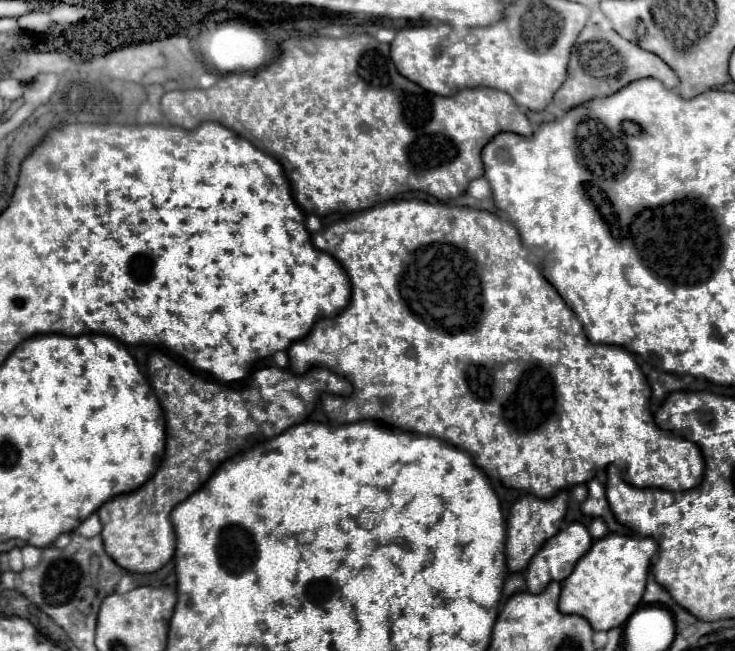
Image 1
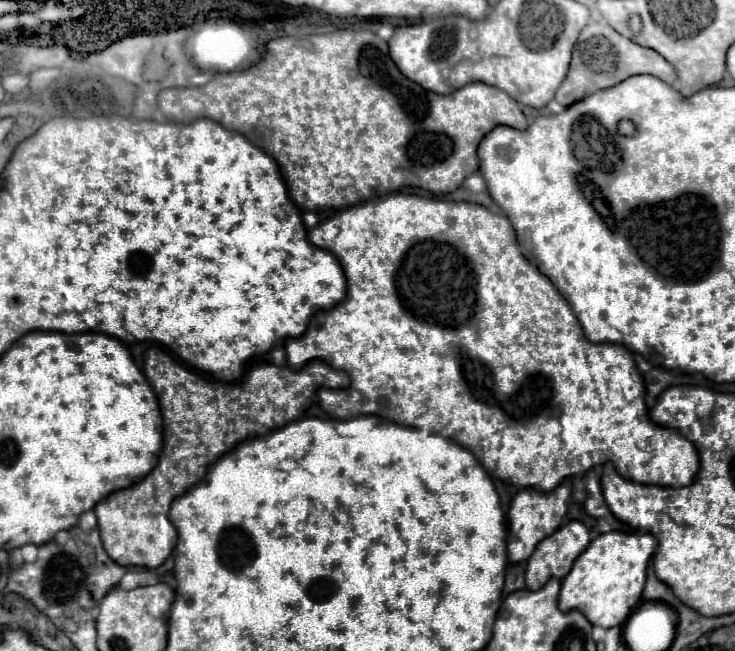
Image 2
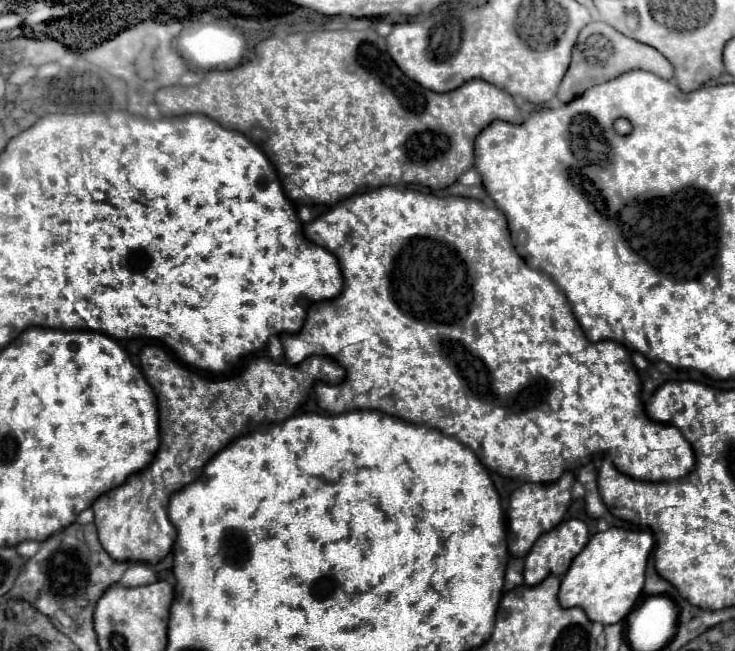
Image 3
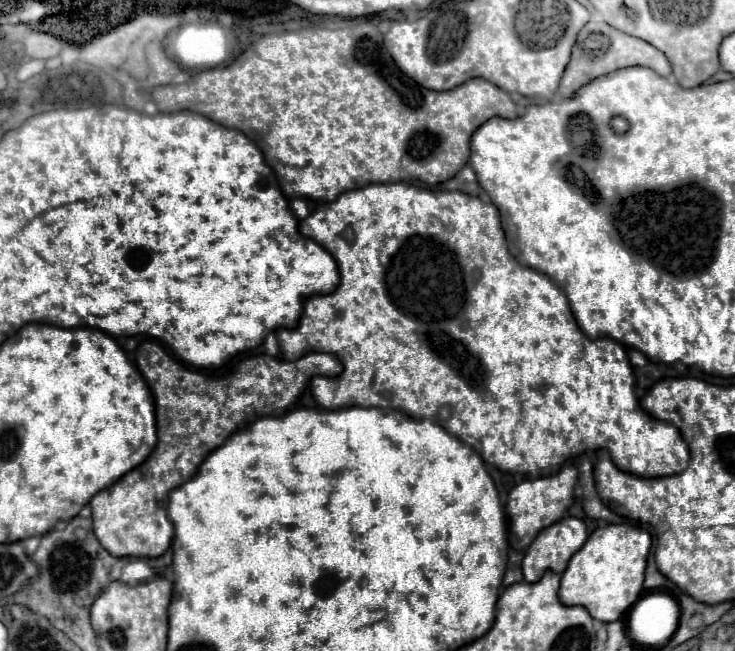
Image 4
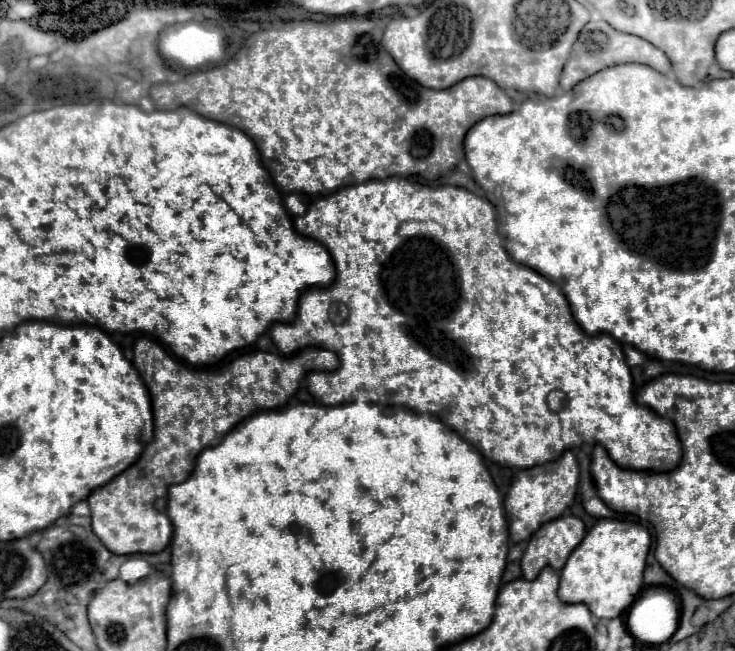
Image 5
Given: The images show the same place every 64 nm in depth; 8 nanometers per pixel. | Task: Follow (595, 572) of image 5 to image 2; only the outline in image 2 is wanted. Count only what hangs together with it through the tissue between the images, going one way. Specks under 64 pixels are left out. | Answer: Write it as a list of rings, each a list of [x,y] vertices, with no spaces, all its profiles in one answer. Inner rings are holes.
[[[606,532],[598,534],[590,546],[574,560],[572,570],[562,580],[558,606],[562,612],[580,610],[594,626],[612,628],[630,616],[638,600],[642,598],[648,560],[656,550],[656,538],[648,532],[626,534],[626,532]]]

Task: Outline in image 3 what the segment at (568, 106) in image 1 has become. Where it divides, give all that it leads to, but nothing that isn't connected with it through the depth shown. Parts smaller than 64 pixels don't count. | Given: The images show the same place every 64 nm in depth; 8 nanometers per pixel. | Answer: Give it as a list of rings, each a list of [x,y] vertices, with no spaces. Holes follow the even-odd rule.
[[[590,22],[580,32],[578,42],[576,42],[576,46],[572,50],[572,64],[570,64],[562,84],[558,88],[558,98],[560,98],[560,102],[566,104],[566,102],[574,100],[576,96],[580,96],[580,92],[592,88],[592,84],[602,84],[604,80],[612,80],[612,78],[616,78],[616,76],[620,76],[624,72],[636,70],[636,68],[654,72],[664,80],[672,80],[672,76],[674,76],[672,64],[656,48],[620,34],[618,30],[614,30],[606,22]]]

